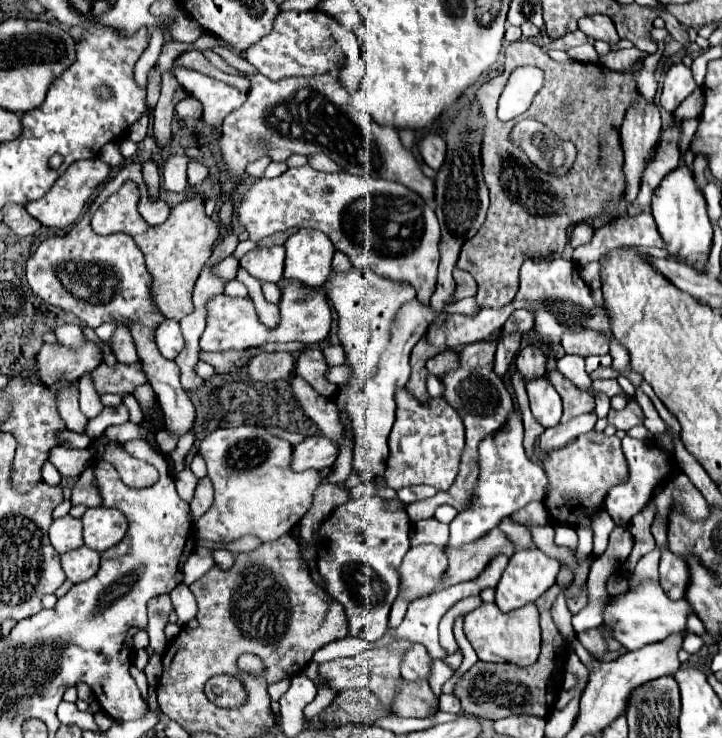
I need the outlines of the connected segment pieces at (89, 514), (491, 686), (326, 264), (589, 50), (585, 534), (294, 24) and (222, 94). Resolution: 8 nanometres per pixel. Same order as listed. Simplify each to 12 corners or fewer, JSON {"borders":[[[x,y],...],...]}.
{"borders":[[[113,508],[83,514],[83,540],[95,552],[115,546],[127,520]],[[561,586],[535,604],[543,646],[531,668],[477,662],[455,684],[463,714],[545,718],[567,646],[551,618]],[[319,230],[285,242],[285,278],[321,288],[335,246]],[[591,44],[569,48],[567,54],[579,62],[599,62]],[[579,526],[577,554],[585,558],[593,550],[593,530]],[[279,12],[245,60],[271,80],[341,70],[335,18]],[[173,66],[183,90],[201,102],[201,120],[219,132],[243,92],[211,76]]]}

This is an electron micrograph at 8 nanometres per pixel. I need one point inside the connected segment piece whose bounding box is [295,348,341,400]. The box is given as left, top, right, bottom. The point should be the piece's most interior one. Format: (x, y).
(311, 366)

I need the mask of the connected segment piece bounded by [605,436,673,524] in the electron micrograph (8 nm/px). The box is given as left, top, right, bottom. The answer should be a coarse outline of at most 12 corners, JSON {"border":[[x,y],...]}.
{"border":[[623,438],[629,476],[605,506],[627,524],[651,500],[673,468],[671,456]]}

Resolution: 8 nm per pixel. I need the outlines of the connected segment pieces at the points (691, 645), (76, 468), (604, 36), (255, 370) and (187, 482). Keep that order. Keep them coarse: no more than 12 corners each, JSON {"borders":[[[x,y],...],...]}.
{"borders":[[[689,634],[683,640],[683,650],[689,654],[699,652],[703,638]],[[55,446],[49,462],[63,476],[79,476],[93,460],[89,450]],[[591,14],[579,20],[579,30],[595,40],[615,44],[619,40],[607,14]],[[261,352],[247,364],[259,382],[289,378],[289,352]],[[191,468],[177,472],[179,496],[189,504],[197,486]]]}

